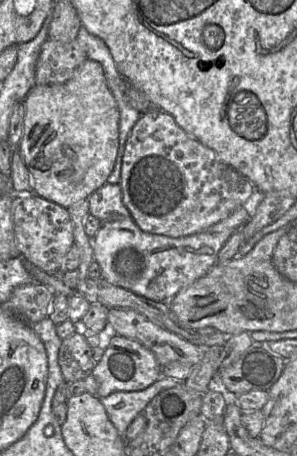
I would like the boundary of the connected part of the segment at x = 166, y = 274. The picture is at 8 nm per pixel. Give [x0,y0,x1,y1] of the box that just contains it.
[92,207,250,302]

